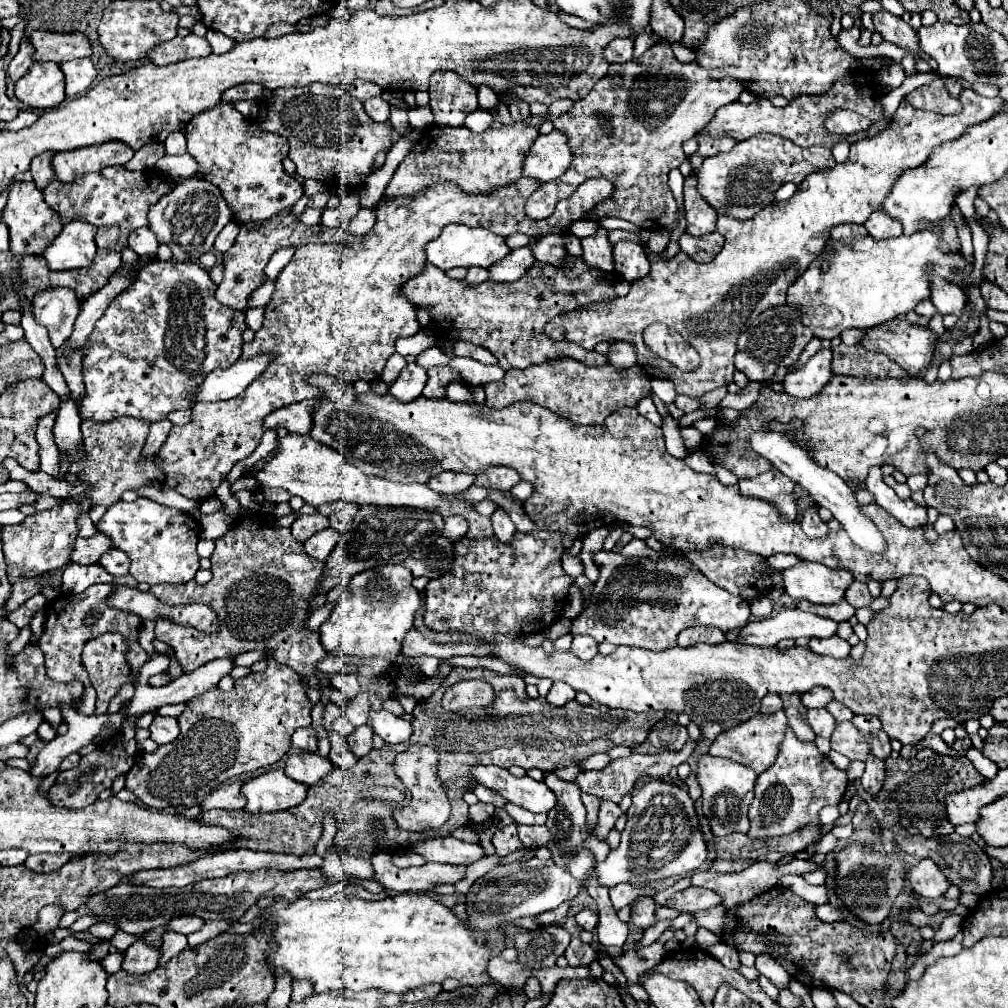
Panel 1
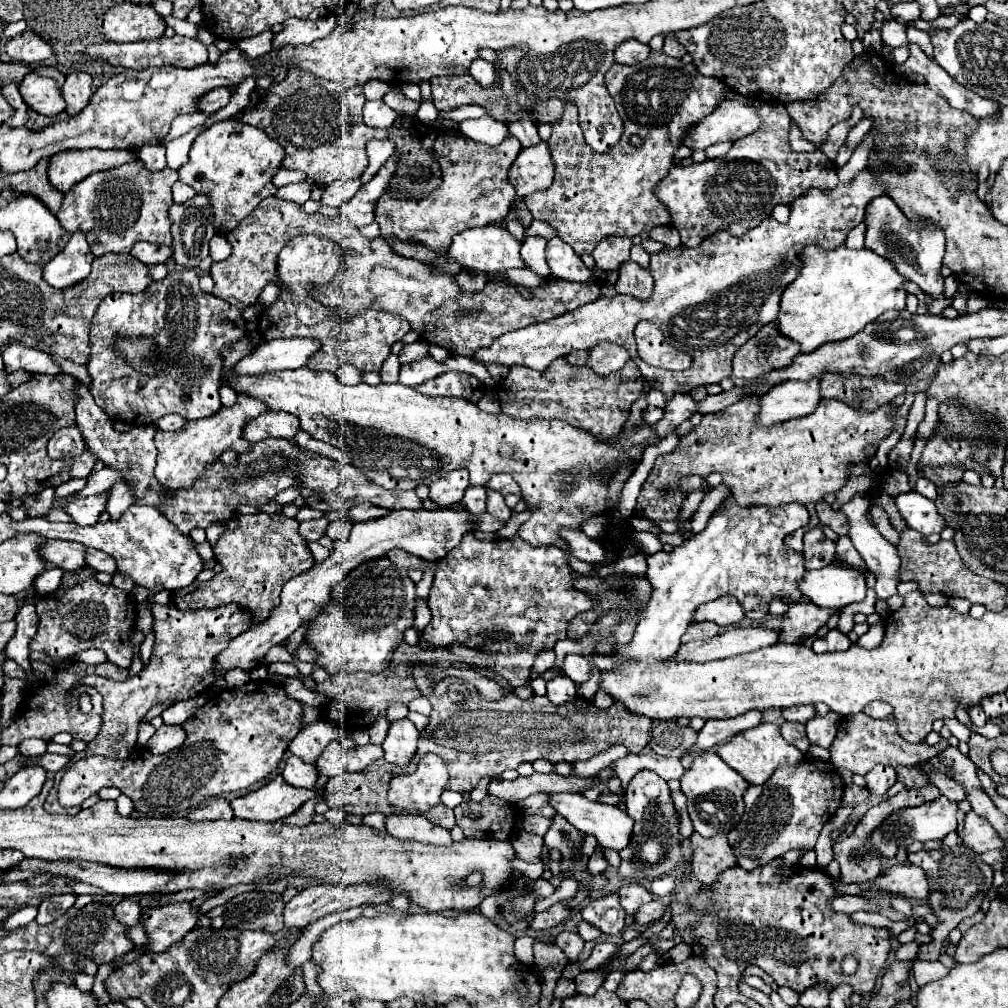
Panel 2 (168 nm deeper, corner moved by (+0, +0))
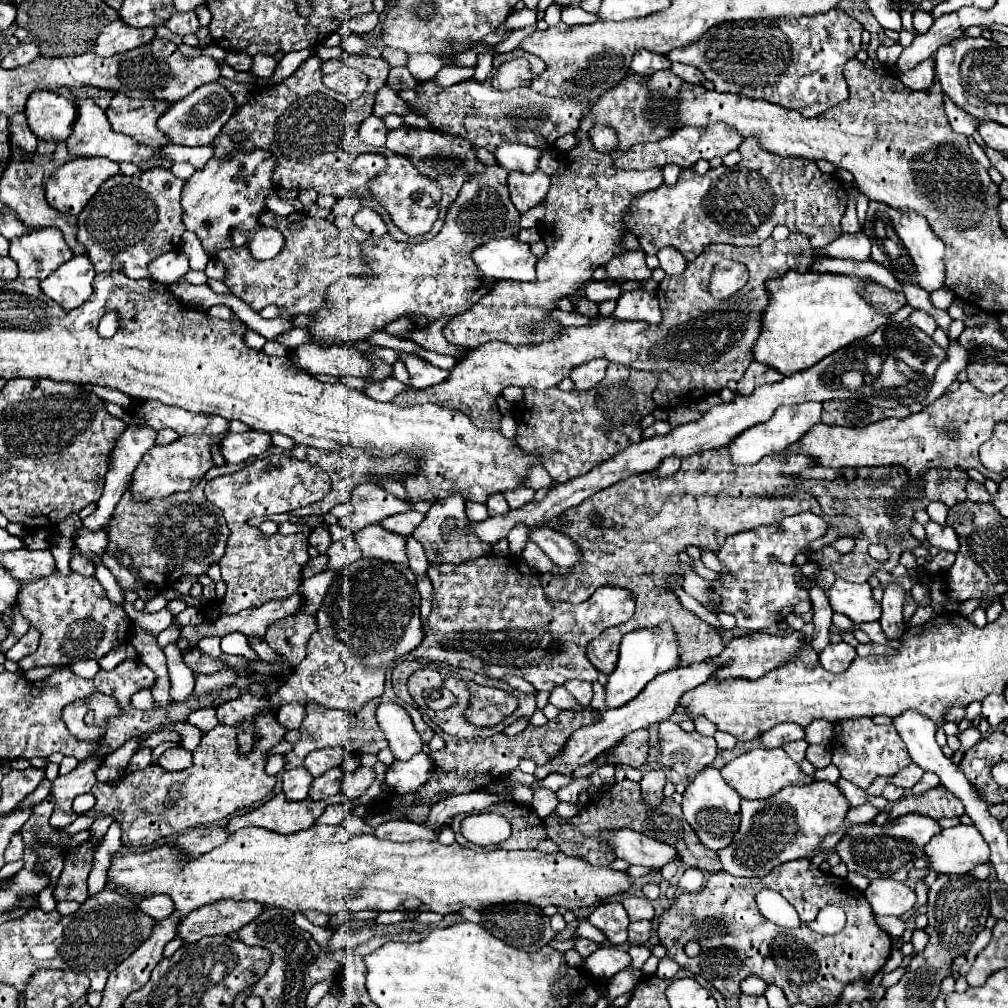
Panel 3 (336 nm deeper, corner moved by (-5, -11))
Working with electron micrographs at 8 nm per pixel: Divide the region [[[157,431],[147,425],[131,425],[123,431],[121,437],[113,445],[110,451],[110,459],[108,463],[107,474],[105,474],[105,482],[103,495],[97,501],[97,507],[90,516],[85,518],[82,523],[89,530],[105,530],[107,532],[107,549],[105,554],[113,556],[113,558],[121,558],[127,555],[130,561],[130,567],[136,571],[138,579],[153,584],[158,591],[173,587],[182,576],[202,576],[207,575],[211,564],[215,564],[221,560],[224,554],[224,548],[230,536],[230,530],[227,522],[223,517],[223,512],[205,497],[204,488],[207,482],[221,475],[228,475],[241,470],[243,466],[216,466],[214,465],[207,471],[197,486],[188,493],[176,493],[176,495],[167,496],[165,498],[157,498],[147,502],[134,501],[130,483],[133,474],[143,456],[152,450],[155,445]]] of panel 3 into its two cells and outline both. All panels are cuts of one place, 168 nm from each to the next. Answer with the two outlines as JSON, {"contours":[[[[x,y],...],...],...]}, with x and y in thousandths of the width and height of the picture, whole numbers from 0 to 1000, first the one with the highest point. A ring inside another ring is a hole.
{"contours":[[[[130,422],[126,423],[126,426],[122,428],[120,434],[112,441],[112,445],[109,447],[109,455],[107,459],[106,470],[104,470],[104,478],[102,491],[96,497],[96,503],[89,512],[84,514],[81,519],[84,524],[88,526],[101,526],[104,519],[110,514],[110,510],[114,506],[116,499],[120,497],[120,494],[124,491],[126,485],[129,485],[129,479],[131,477],[132,470],[142,452],[151,446],[154,441],[156,434],[156,428],[146,422]]],[[[239,460],[212,461],[187,489],[175,489],[146,498],[133,497],[129,485],[126,485],[101,524],[107,534],[104,550],[112,554],[126,551],[136,573],[154,580],[157,586],[172,582],[181,571],[205,570],[209,560],[221,553],[228,526],[218,504],[203,493],[202,484],[208,476],[240,464]]]]}

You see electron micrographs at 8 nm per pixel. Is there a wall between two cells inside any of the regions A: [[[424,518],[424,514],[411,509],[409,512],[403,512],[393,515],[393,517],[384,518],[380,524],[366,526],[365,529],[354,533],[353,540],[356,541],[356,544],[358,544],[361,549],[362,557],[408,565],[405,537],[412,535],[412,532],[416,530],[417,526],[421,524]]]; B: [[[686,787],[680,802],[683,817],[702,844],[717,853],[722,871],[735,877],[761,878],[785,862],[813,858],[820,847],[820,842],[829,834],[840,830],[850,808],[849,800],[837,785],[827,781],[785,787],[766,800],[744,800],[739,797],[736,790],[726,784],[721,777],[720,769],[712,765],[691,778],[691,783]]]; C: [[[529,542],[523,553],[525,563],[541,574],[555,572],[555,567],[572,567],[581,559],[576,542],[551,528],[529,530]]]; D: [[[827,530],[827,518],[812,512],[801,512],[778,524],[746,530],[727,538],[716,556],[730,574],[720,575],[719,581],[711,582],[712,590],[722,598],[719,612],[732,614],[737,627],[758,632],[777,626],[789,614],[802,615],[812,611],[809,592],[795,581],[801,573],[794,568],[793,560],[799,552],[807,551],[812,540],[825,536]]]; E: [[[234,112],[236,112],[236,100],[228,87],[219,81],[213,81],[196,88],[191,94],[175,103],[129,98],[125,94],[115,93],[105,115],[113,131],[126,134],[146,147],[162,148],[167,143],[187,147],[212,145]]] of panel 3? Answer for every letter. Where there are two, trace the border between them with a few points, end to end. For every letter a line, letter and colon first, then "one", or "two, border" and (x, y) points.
A: two, border (380, 525), (390, 531), (400, 533), (404, 537)
B: two, border (742, 799), (739, 802), (739, 824), (732, 840), (724, 848), (715, 852)
C: two, border (529, 541), (532, 541), (556, 566)
D: one
E: two, border (172, 103), (156, 120), (156, 127), (166, 137), (168, 142)

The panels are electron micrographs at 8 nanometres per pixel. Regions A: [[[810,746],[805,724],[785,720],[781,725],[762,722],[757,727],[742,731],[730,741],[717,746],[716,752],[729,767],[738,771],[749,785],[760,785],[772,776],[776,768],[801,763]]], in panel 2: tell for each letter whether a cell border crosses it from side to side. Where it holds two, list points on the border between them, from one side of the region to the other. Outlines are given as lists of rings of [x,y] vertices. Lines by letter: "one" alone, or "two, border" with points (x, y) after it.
A: two, border (780, 725), (779, 728), (782, 736), (805, 754)

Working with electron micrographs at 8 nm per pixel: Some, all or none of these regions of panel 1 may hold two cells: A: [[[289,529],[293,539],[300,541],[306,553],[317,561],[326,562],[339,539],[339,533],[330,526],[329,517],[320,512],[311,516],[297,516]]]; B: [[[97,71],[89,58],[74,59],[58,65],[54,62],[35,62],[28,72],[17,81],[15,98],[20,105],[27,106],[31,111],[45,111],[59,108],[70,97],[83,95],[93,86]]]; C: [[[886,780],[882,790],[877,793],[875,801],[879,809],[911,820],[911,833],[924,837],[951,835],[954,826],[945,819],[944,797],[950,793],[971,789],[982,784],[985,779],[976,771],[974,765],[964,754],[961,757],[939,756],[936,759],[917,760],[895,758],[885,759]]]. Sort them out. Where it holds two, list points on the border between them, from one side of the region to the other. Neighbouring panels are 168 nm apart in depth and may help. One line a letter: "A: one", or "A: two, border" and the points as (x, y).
A: two, border (331, 526), (315, 532), (303, 544)
B: two, border (60, 65), (64, 75), (64, 94), (68, 98)
C: one

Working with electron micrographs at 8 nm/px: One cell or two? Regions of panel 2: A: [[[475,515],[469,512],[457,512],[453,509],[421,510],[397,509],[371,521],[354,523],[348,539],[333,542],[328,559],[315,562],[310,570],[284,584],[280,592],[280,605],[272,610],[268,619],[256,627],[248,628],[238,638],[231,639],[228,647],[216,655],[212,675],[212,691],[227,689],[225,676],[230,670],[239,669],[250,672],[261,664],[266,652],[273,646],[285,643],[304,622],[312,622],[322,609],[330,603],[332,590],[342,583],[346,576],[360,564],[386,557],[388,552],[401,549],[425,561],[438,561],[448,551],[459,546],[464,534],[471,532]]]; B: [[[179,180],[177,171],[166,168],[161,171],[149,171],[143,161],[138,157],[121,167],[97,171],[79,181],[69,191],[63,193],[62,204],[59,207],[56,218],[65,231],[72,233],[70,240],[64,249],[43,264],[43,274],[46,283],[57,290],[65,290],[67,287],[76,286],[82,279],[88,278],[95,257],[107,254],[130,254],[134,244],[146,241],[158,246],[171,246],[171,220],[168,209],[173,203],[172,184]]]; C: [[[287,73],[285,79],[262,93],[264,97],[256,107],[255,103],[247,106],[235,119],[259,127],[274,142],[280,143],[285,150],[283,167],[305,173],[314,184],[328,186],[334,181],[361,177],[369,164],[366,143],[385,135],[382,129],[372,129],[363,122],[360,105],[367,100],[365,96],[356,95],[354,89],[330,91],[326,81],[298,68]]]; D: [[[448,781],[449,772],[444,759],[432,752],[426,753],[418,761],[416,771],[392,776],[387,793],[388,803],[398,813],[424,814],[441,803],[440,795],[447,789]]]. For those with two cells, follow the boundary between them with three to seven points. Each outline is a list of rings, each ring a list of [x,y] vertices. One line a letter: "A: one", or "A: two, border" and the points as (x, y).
A: one
B: two, border (72, 233), (78, 229), (83, 233), (94, 258)
C: one
D: one

